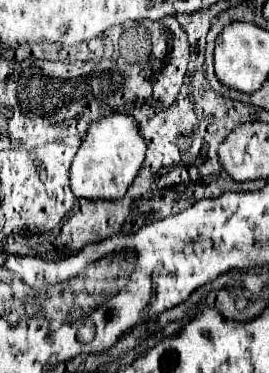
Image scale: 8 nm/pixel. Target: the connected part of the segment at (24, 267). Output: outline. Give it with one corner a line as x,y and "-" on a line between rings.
16,257
16,273
26,285
36,287
36,273
44,273
44,261
40,257

